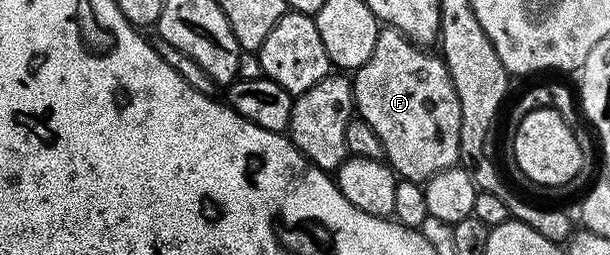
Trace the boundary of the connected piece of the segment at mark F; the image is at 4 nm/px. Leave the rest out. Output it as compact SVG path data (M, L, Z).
M384 26L378 34L378 42L374 42L374 54L370 54L370 58L366 58L366 62L361 68L355 69L351 77L355 115L368 123L374 134L378 134L384 160L397 177L419 185L442 170L453 167L460 159L462 114L458 94L443 59L428 52L431 51L413 44L396 28Z

